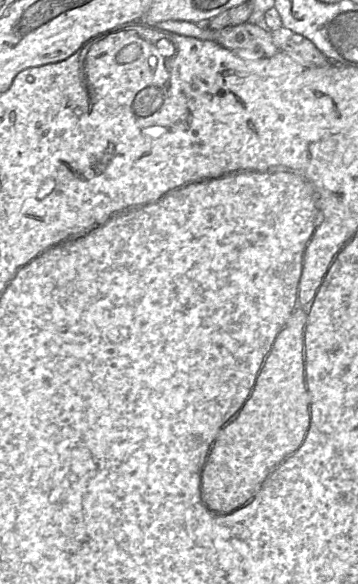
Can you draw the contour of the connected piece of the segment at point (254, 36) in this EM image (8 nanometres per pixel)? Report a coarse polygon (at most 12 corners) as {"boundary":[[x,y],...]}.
{"boundary":[[248,21],[217,30],[215,41],[248,58],[279,51],[270,30]]}

